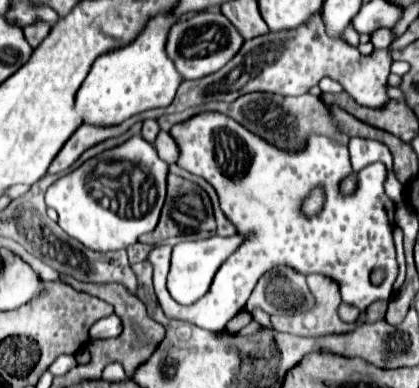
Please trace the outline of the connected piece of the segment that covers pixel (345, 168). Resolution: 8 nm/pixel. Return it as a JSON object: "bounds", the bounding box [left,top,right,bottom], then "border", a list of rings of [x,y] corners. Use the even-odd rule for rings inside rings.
{"bounds":[148,112,398,332],"border":[[[220,112],[198,114],[176,124],[170,134],[180,146],[178,166],[214,186],[224,216],[244,240],[216,272],[208,294],[192,306],[174,302],[166,288],[172,248],[156,246],[150,252],[148,260],[154,264],[156,298],[168,318],[186,320],[200,328],[220,332],[228,320],[244,310],[260,276],[278,266],[294,268],[304,276],[320,272],[336,280],[342,302],[362,312],[376,300],[390,300],[394,274],[388,274],[380,286],[370,282],[370,272],[374,268],[398,272],[392,242],[396,206],[384,192],[388,174],[384,164],[376,162],[362,168],[358,172],[356,194],[340,196],[338,184],[352,172],[350,154],[344,144],[324,134],[308,136],[300,150],[284,150]],[[318,186],[324,190],[324,204],[318,214],[306,216],[302,212],[302,202]]]}

